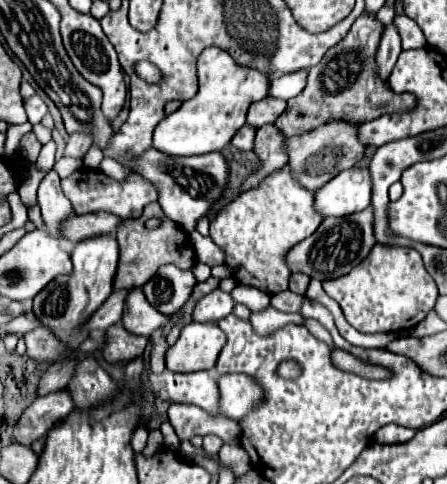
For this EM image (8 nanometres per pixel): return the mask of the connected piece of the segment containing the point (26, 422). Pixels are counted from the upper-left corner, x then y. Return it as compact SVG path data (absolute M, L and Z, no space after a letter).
M66 390L40 396L18 418L12 438L22 446L30 446L32 442L40 440L54 426L54 422L66 418L72 410L74 402Z

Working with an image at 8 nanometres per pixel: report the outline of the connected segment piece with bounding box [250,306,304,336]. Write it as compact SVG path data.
M270 306L260 314L252 314L250 324L258 336L266 336L266 334L272 334L272 332L288 326L288 324L304 324L304 318L300 314L278 312Z

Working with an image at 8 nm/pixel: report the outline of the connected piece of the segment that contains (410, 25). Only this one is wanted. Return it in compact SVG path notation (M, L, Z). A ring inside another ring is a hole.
M396 14L394 16L394 26L400 32L400 40L402 40L402 50L410 50L410 48L424 48L426 46L426 38L424 32L418 28L418 24L404 16L404 14Z

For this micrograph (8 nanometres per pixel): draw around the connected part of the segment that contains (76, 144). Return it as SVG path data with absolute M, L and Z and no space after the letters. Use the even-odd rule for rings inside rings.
M72 134L70 140L68 140L68 144L66 144L64 156L72 156L72 158L82 160L84 154L88 152L88 148L92 146L90 142L92 142L92 138L86 136L86 134Z

